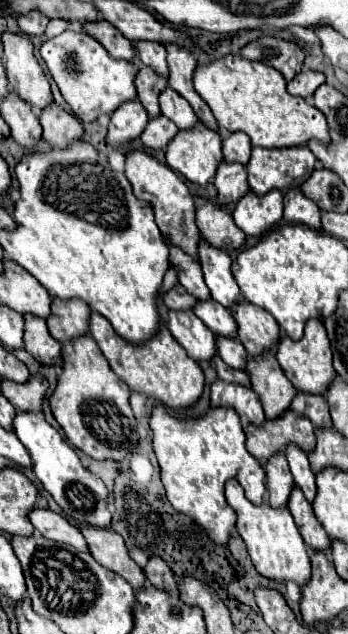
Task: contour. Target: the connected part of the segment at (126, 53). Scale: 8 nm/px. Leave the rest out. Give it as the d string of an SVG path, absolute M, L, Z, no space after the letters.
M95 20L95 22L85 22L83 30L89 36L93 36L97 42L101 42L103 48L113 58L123 58L123 60L133 60L135 58L133 44L113 24L109 24L105 20Z

